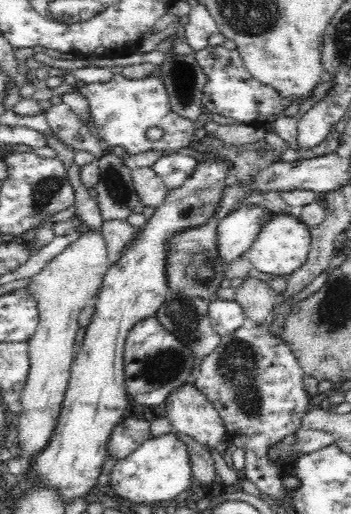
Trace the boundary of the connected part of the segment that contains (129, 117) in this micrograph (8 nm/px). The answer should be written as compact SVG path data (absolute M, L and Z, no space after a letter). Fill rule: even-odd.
M115 74L109 82L85 84L78 89L89 100L91 122L83 122L87 131L97 137L102 148L121 147L125 154L139 154L147 150L165 150L168 153L188 147L195 136L194 120L185 118L171 109L169 93L161 75L135 79ZM157 126L163 130L159 140L150 140L147 130Z

